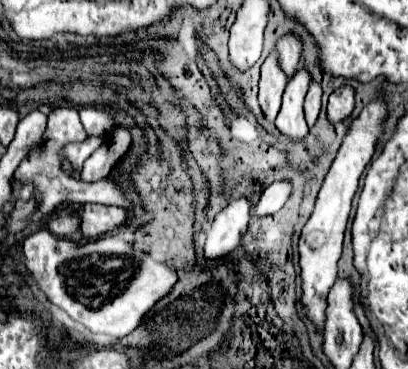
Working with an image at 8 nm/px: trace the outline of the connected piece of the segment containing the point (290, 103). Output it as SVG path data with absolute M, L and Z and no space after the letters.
M298 65L296 73L292 75L292 79L288 81L286 85L286 91L284 91L284 97L282 97L282 107L280 107L280 113L276 117L276 127L292 137L292 139L302 139L306 133L308 133L308 125L306 125L306 119L304 119L304 97L306 97L306 91L312 83L312 75L310 71L306 69L306 65Z

